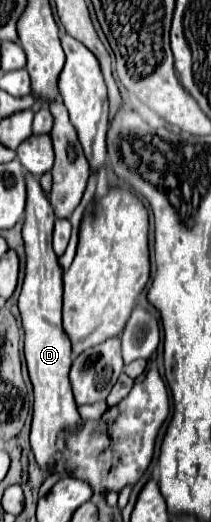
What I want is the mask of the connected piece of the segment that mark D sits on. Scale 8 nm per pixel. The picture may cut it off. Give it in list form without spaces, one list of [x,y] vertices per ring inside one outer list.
[[[26,173],[26,215],[22,223],[22,239],[26,251],[26,271],[24,283],[18,297],[18,309],[24,329],[24,359],[28,375],[34,387],[34,407],[32,407],[32,433],[30,445],[36,455],[36,461],[44,473],[54,467],[54,449],[58,433],[62,429],[78,429],[82,417],[78,415],[68,371],[72,365],[70,357],[70,339],[62,329],[62,267],[56,253],[52,251],[52,229],[54,229],[54,211],[40,187],[40,181],[34,175]]]

